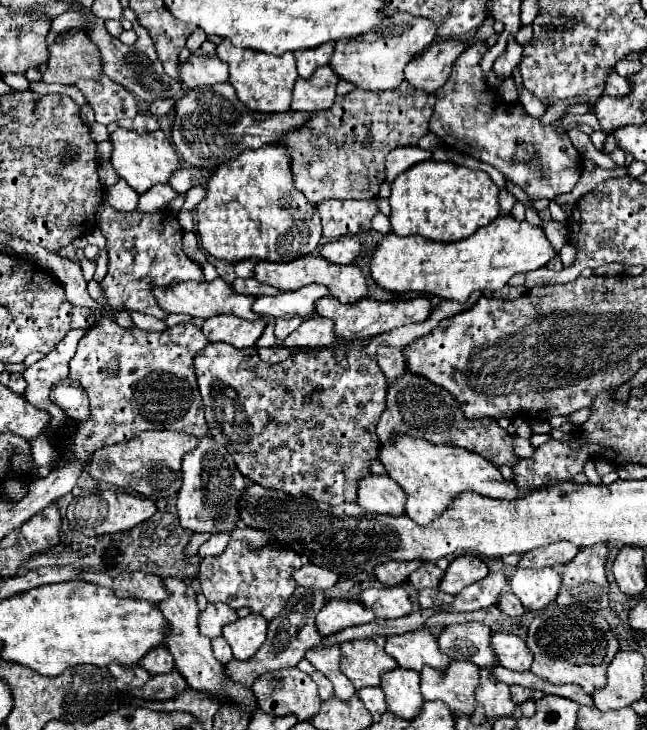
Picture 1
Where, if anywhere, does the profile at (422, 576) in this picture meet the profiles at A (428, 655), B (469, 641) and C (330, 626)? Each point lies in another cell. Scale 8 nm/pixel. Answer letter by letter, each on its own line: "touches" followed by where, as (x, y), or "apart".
A: apart
B: apart
C: apart

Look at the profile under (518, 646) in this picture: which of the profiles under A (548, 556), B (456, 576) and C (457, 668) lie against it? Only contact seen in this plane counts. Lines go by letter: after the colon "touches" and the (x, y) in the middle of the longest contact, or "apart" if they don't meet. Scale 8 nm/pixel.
A: apart
B: apart
C: apart

